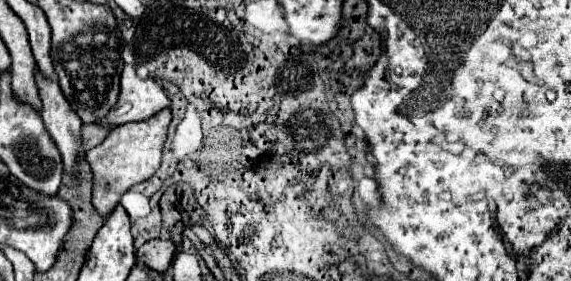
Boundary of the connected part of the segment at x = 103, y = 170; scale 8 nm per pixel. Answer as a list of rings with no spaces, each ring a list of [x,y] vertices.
[[[163,109],[147,121],[125,123],[121,127],[115,127],[101,145],[85,153],[95,175],[93,205],[101,215],[109,215],[113,207],[119,203],[121,195],[129,191],[133,185],[139,185],[157,173],[163,159],[169,123],[171,123],[171,109]]]

